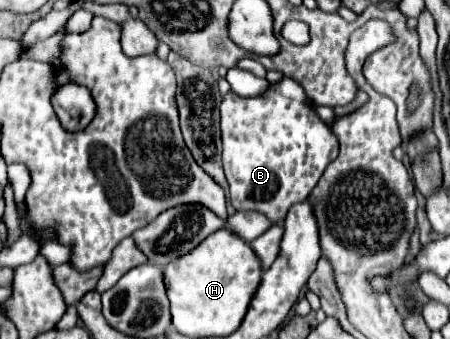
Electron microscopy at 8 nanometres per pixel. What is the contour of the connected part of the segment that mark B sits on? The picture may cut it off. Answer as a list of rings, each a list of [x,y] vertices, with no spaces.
[[[291,78],[271,84],[263,96],[243,98],[235,92],[223,96],[223,168],[235,210],[255,210],[265,214],[273,224],[283,222],[289,208],[307,200],[327,164],[337,158],[337,138],[327,124],[305,106],[305,98],[301,84]]]

